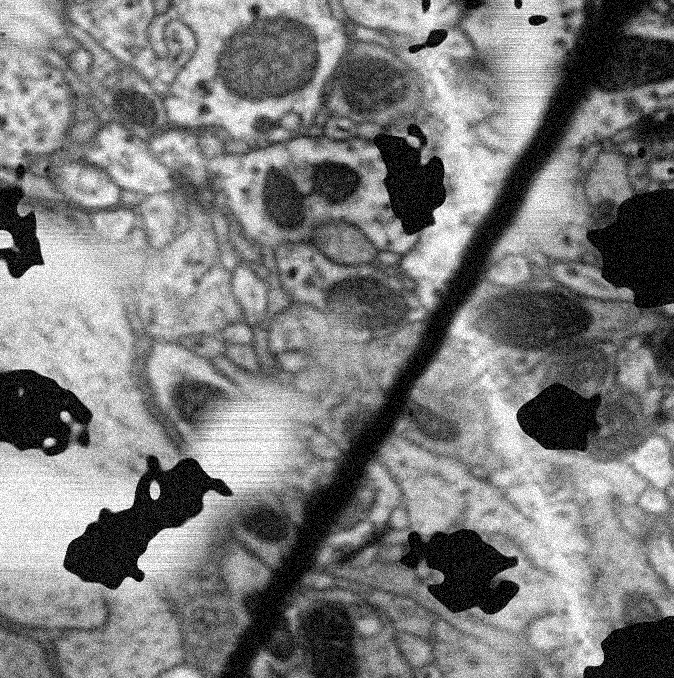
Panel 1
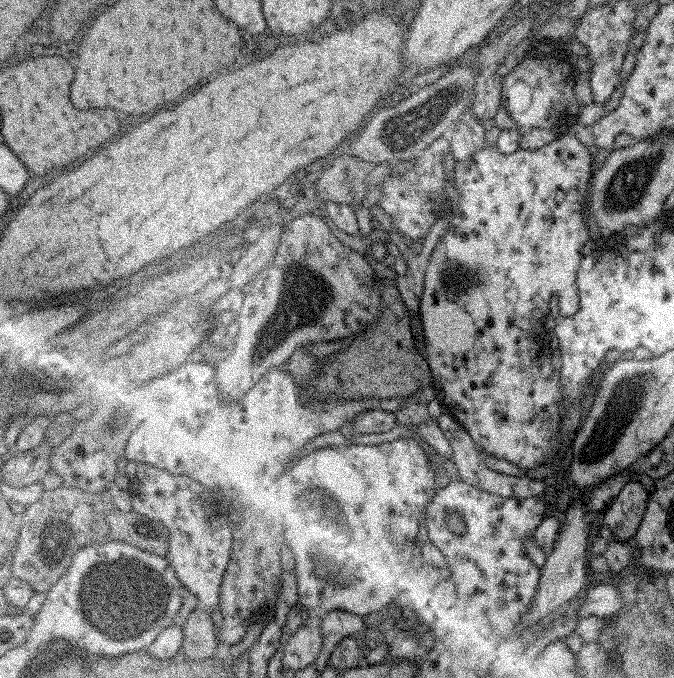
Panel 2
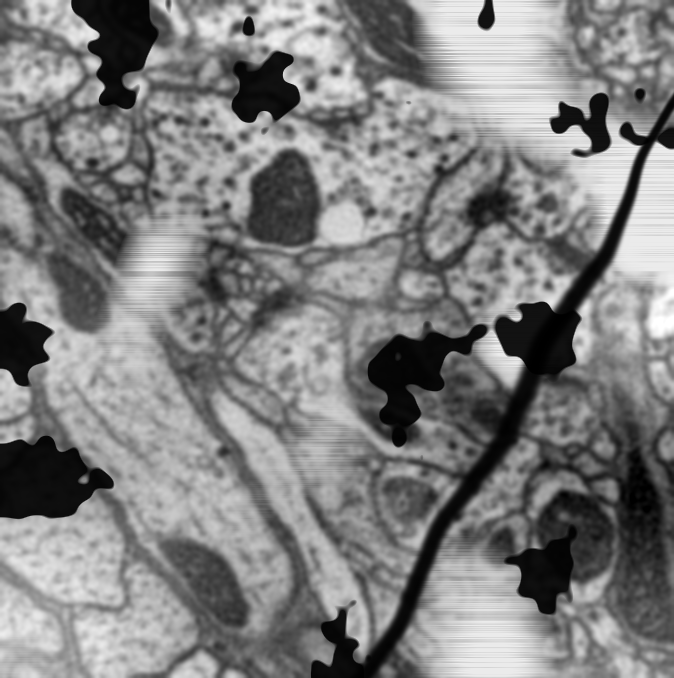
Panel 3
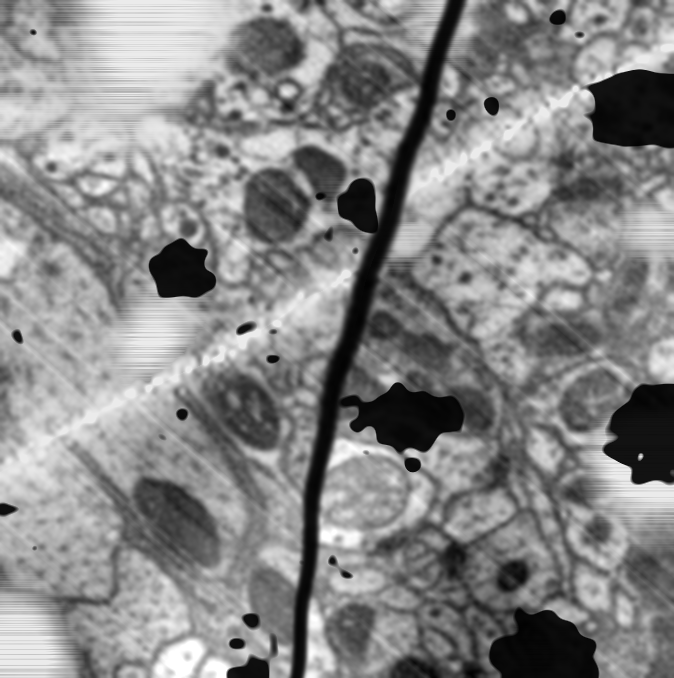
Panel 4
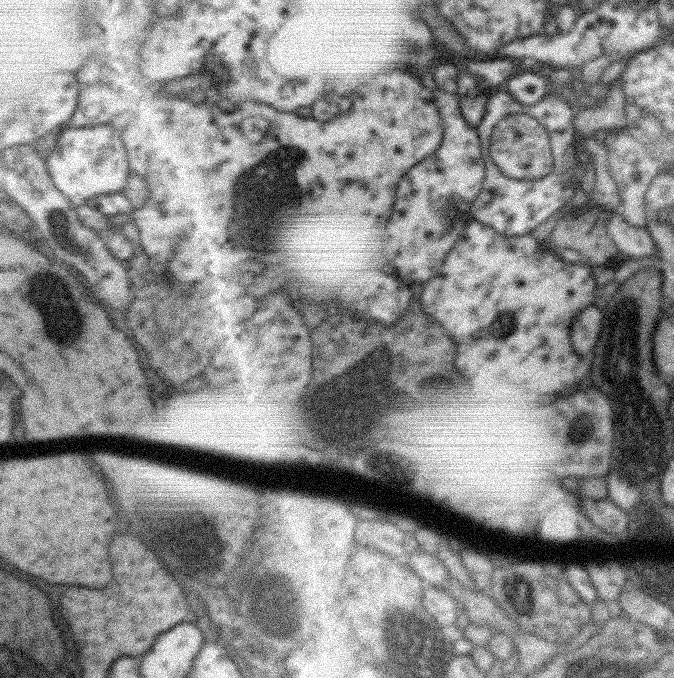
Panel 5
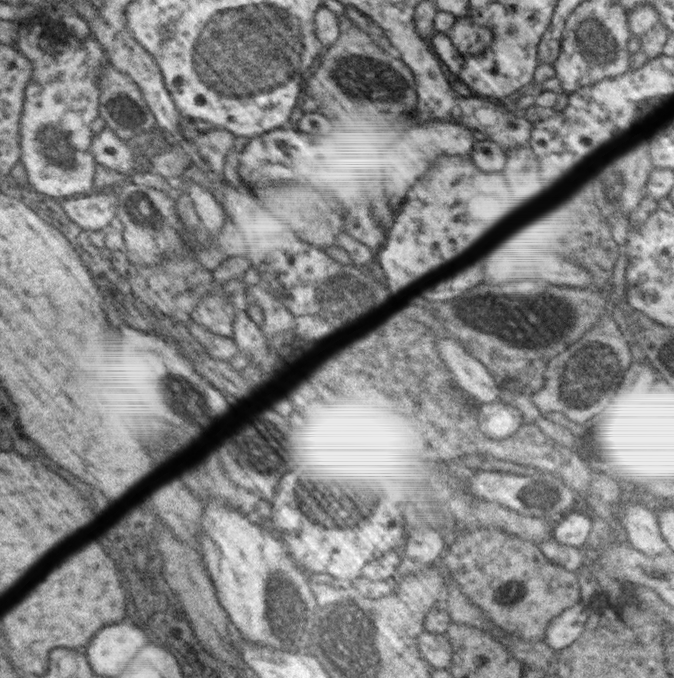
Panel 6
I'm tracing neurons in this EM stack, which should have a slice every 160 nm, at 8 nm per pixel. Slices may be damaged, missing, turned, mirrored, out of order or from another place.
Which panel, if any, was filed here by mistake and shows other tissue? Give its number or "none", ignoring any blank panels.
none

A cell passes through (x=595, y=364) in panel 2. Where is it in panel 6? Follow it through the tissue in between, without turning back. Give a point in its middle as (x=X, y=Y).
(x=230, y=45)

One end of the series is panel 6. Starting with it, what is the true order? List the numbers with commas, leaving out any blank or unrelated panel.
6, 1, 4, 5, 3, 2

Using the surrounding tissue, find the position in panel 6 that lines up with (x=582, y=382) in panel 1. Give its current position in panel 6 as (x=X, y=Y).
(x=591, y=386)

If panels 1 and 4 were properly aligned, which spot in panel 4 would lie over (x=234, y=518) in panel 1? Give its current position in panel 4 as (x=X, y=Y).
(x=233, y=489)

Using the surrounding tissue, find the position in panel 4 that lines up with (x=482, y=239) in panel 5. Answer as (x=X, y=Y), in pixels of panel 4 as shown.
(x=478, y=218)

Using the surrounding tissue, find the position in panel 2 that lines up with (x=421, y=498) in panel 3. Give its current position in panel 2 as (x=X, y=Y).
(x=171, y=392)

